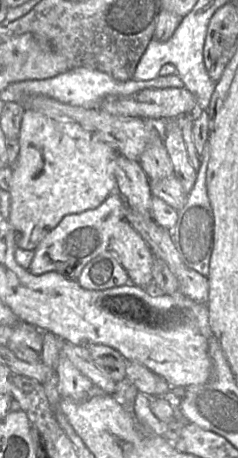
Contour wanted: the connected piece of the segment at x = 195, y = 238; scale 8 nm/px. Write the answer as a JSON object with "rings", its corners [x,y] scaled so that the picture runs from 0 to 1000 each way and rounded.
{"rings":[[[870,306],[853,332],[849,354],[782,445],[744,461],[748,476],[731,498],[714,504],[723,528],[752,552],[773,579],[857,605],[878,603],[882,566],[899,539],[899,469],[870,419],[870,365],[882,345],[882,312]]]}

